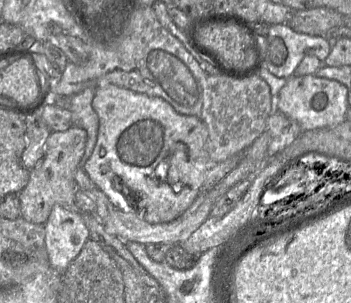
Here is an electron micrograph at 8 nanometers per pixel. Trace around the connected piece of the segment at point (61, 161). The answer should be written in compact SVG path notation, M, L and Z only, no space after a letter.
M76 125L66 131L51 132L43 159L30 170L29 182L19 193L21 217L31 223L45 224L54 205L61 205L71 211L80 211L75 203L75 194L78 190L75 172L84 155L86 142L86 130Z

